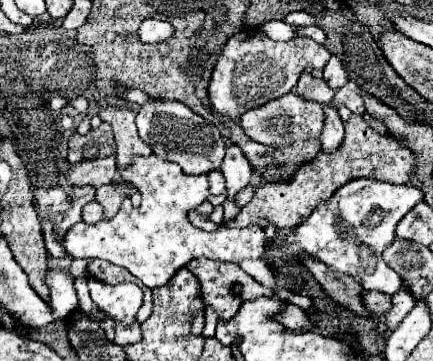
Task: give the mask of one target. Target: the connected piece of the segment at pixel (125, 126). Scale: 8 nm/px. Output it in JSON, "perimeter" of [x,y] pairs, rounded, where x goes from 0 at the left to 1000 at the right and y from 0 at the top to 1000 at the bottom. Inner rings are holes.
{"perimeter":[[[245,296],[226,307],[226,324],[259,346],[259,368],[273,402],[268,446],[277,468],[286,468],[309,429],[351,429],[346,402],[319,380],[314,341],[309,341],[314,319],[319,307],[309,302],[273,302],[273,296]]]}

